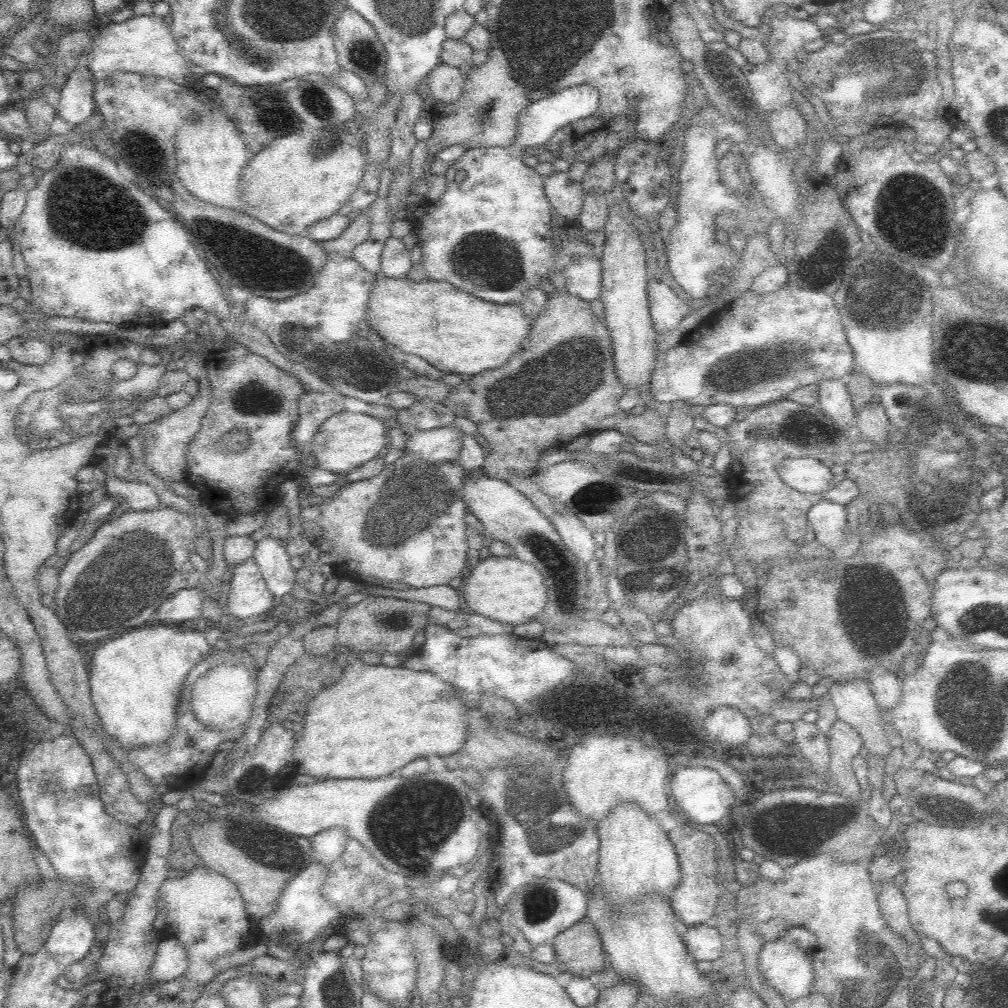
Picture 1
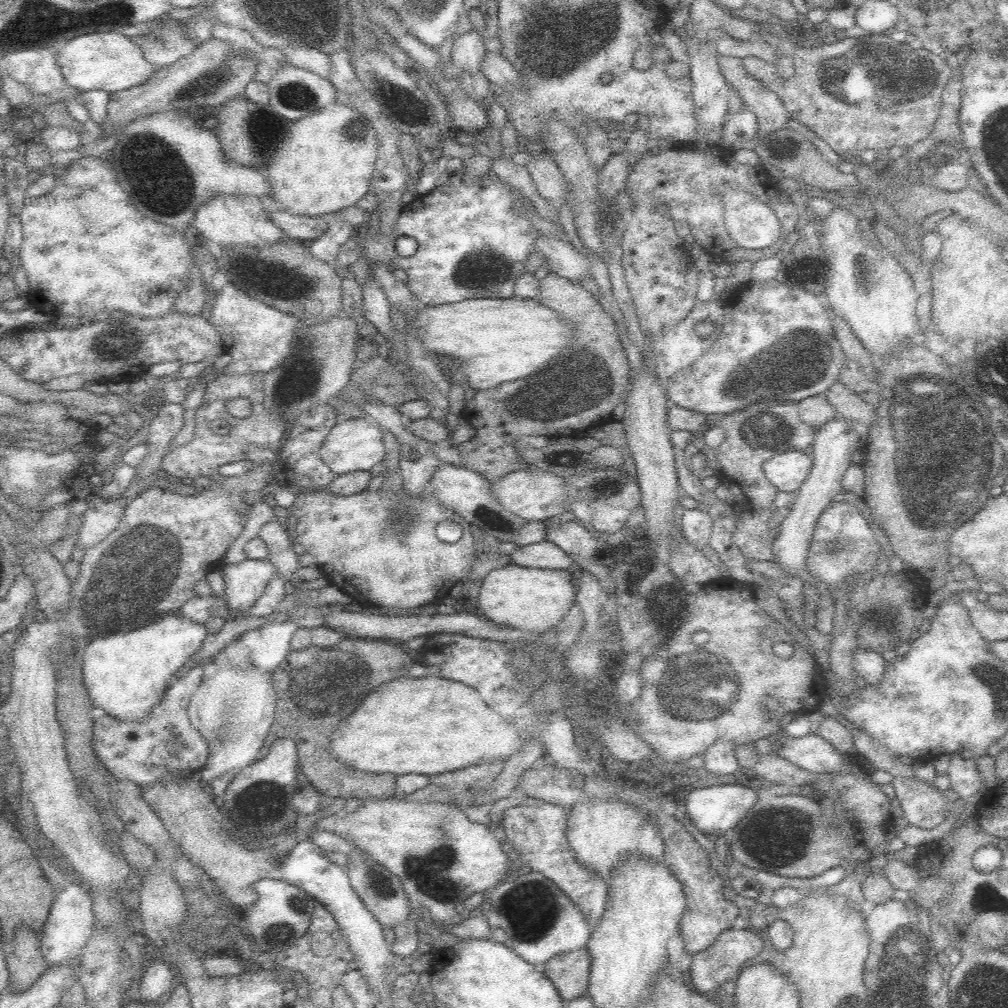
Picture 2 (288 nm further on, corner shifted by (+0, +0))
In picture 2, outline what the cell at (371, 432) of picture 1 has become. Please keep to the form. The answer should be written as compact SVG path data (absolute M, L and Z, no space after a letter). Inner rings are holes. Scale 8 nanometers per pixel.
M350 418L346 422L338 422L324 438L320 448L320 458L336 476L352 472L374 472L380 468L384 454L386 454L386 444L382 428L378 428L374 422L368 422L366 418Z

